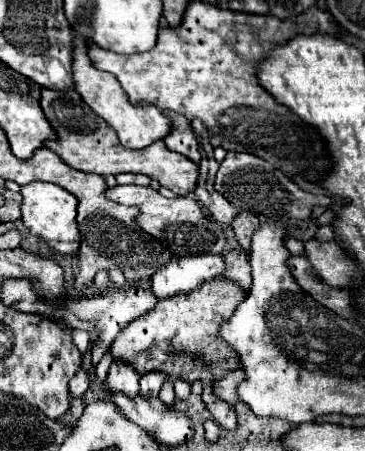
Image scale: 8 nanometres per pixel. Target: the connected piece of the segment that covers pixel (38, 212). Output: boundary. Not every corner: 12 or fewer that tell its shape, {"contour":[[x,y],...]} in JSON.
{"contour":[[22,185],[22,221],[64,255],[78,253],[76,197]]}

